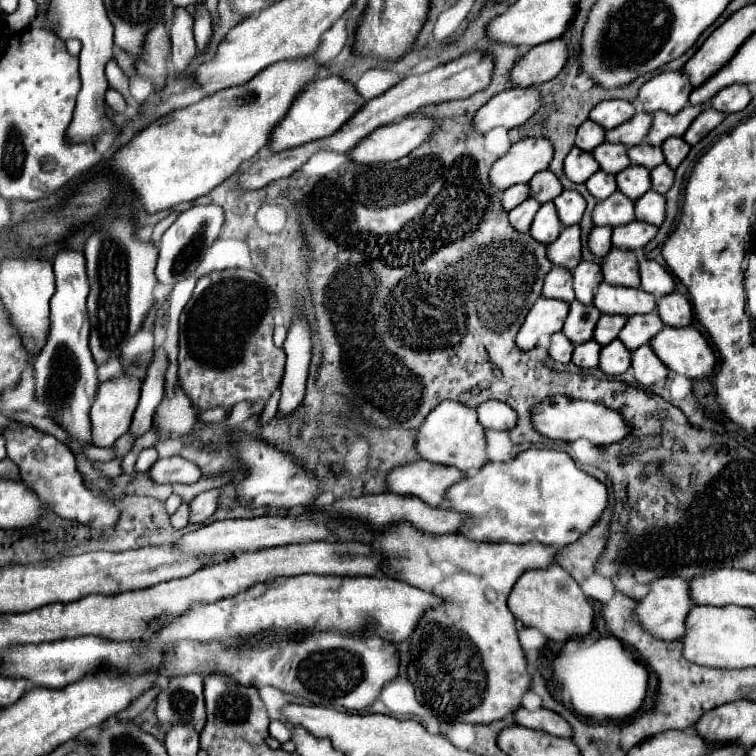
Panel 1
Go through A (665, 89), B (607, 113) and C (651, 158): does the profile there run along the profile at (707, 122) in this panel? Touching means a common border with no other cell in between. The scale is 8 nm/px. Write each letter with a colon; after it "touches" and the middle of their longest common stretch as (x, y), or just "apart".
A: apart
B: apart
C: apart

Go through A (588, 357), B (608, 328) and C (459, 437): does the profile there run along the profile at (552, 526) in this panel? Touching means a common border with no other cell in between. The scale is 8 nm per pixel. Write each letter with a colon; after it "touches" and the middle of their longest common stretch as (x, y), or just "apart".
A: apart
B: apart
C: touches (478, 469)

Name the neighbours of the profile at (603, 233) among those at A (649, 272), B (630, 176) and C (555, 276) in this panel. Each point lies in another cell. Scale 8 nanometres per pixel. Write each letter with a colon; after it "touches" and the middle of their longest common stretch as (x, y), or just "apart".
A: apart
B: apart
C: apart

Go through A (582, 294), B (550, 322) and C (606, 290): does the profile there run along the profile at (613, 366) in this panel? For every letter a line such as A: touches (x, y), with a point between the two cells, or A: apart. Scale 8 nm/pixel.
A: apart
B: apart
C: apart

